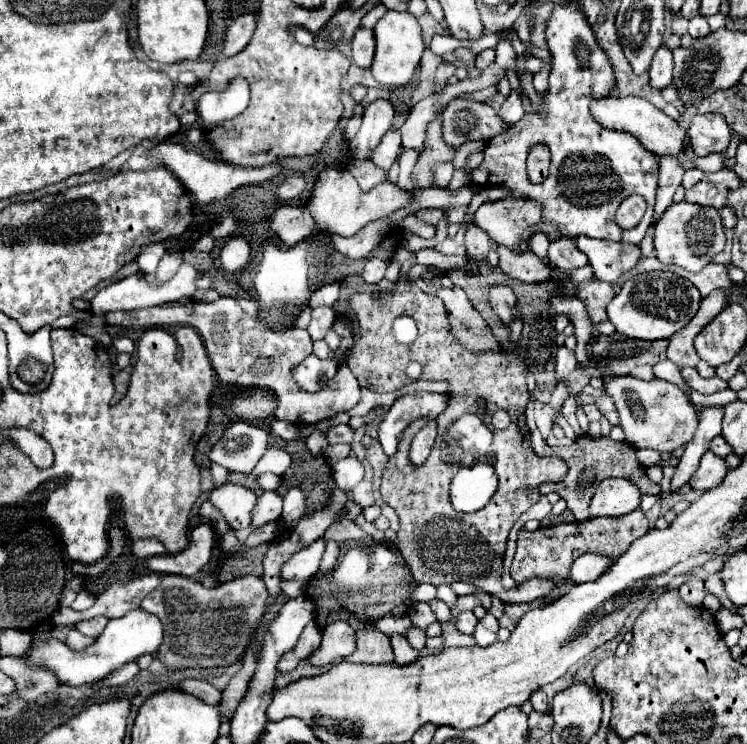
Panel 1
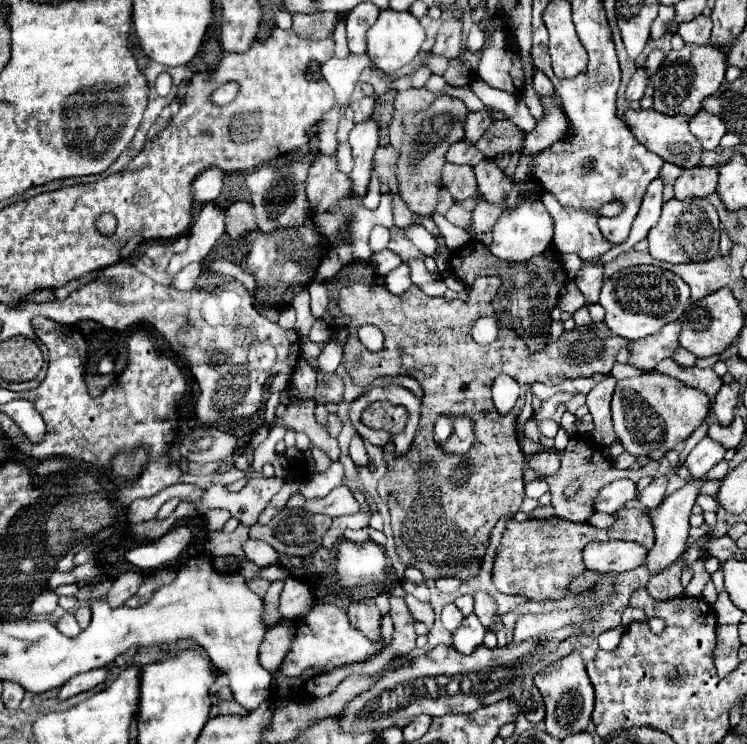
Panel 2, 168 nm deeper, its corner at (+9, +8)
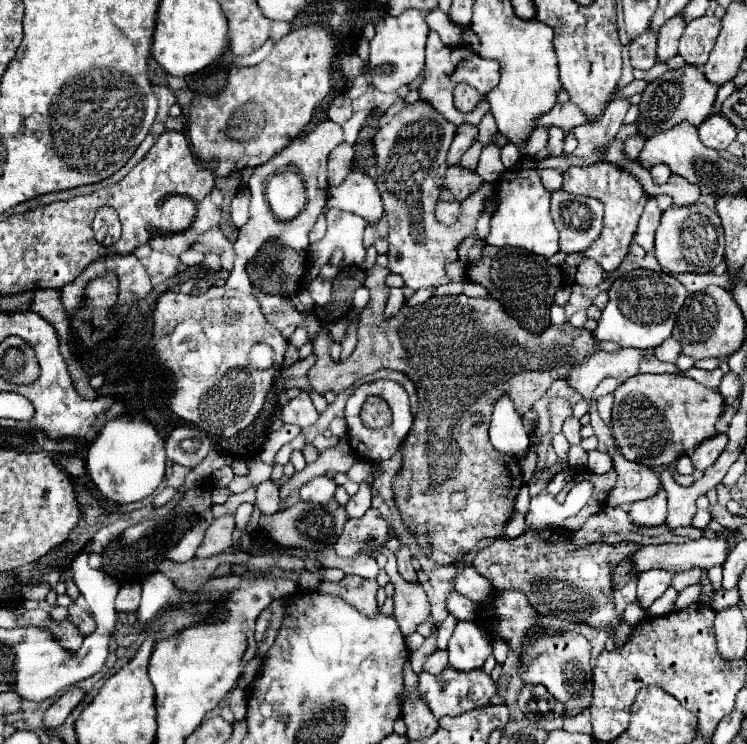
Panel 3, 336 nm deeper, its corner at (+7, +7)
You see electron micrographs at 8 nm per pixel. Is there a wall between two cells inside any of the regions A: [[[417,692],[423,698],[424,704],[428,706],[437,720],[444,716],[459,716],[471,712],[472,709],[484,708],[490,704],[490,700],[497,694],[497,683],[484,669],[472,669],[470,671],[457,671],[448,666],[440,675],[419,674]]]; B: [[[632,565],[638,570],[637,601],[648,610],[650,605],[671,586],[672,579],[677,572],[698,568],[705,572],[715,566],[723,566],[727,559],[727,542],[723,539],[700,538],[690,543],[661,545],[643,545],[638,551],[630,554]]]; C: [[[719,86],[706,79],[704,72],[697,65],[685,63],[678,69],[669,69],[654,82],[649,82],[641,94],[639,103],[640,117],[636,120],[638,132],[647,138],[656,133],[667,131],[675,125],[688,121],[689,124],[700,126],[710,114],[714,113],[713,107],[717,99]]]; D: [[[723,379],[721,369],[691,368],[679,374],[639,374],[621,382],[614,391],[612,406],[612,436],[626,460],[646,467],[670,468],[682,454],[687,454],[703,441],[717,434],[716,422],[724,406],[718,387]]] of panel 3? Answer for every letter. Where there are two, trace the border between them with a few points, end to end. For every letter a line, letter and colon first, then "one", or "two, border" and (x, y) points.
A: one
B: two, border (676, 573), (665, 568), (655, 567), (642, 570), (638, 574)
C: one
D: two, border (679, 373), (698, 381), (717, 390)

